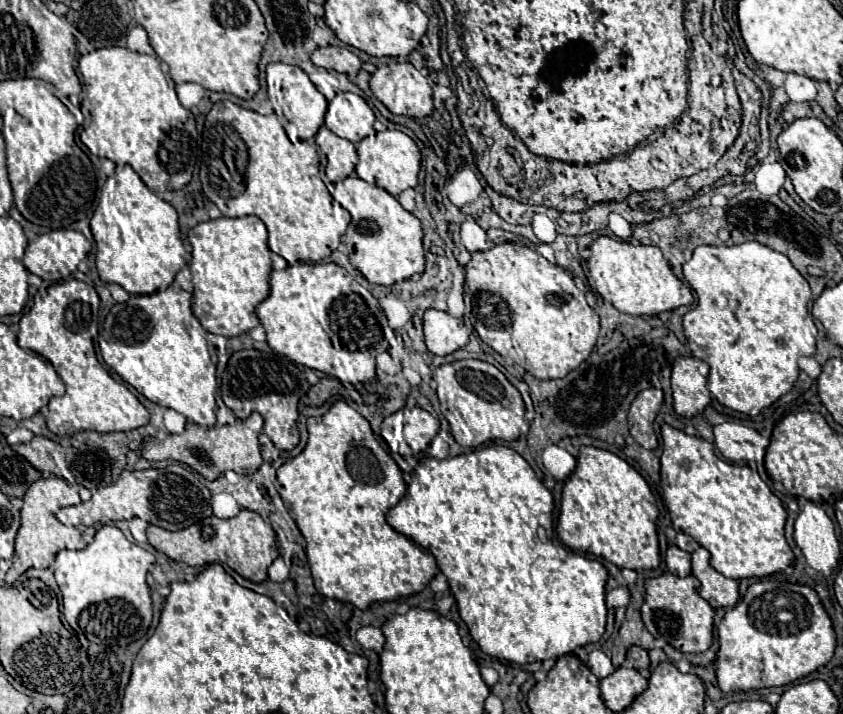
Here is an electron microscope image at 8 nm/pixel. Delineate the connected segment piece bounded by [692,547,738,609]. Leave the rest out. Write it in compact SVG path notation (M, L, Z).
M704 547L692 553L692 575L700 581L698 593L710 607L734 607L738 603L738 583L710 567L710 553Z

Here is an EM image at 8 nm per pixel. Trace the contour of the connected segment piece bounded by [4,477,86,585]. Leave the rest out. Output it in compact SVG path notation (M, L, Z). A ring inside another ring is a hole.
M40 479L32 483L24 495L24 507L22 507L22 525L16 535L16 553L14 553L14 565L6 573L6 583L12 585L24 571L28 569L46 569L54 563L56 553L62 549L84 549L86 541L82 533L76 527L66 527L56 519L56 515L50 511L50 503L54 499L80 499L76 493L76 487L70 487L64 479Z

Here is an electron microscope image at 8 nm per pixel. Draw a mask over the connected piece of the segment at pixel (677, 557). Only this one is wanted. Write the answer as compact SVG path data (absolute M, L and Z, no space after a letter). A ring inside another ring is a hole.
M670 545L668 551L666 551L664 561L666 561L666 567L672 575L676 575L676 577L690 575L690 553L682 551L680 547Z

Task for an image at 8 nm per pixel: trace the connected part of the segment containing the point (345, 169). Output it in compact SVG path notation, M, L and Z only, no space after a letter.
M320 127L320 131L316 133L316 143L328 157L326 175L330 181L340 181L354 175L358 155L350 141L334 135L328 127Z

